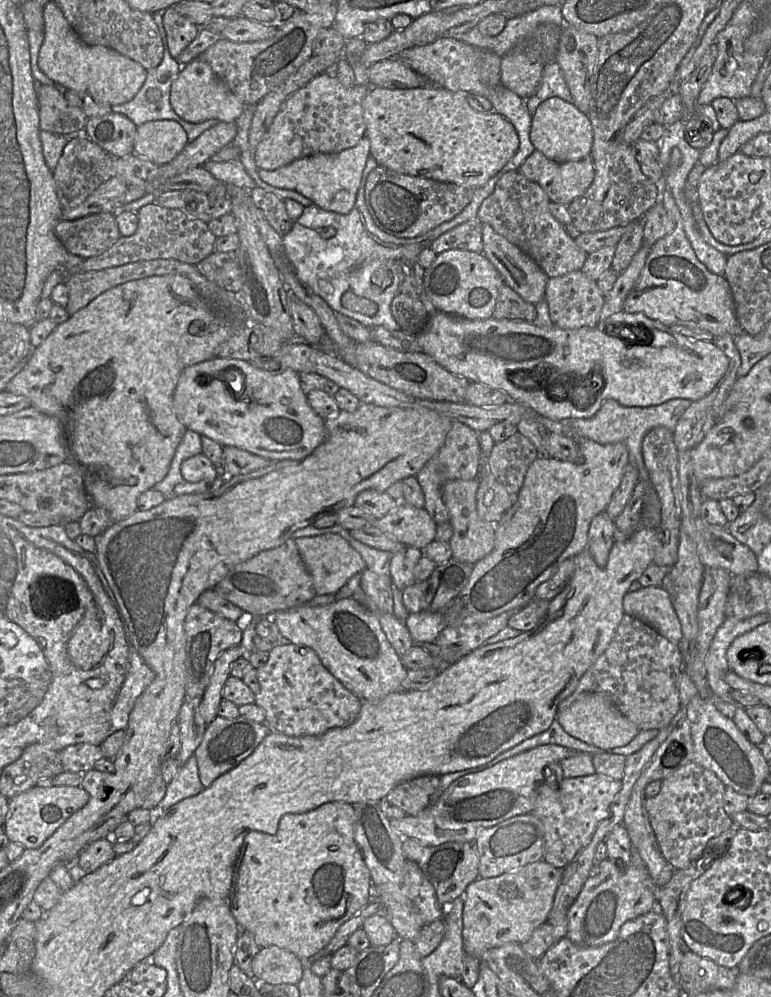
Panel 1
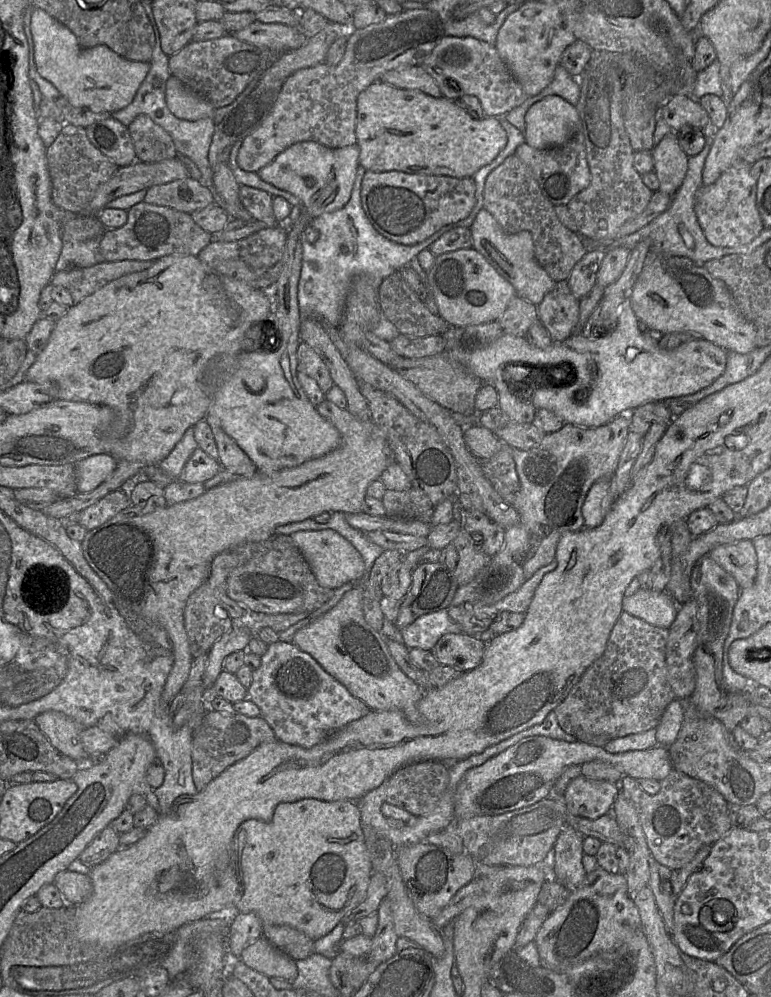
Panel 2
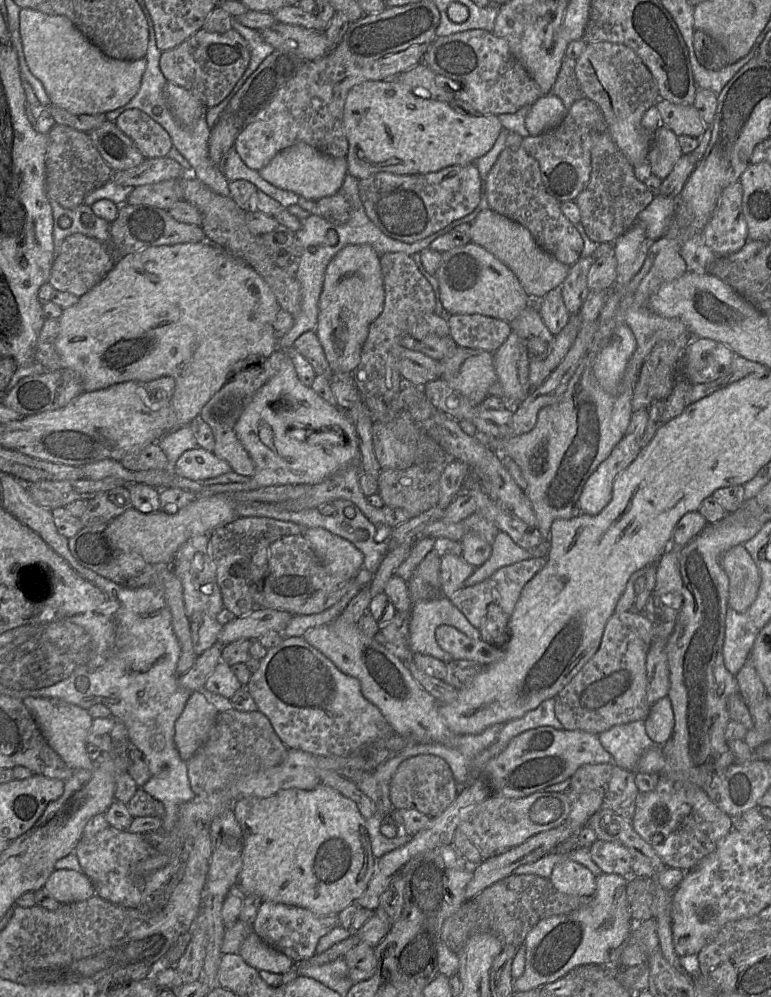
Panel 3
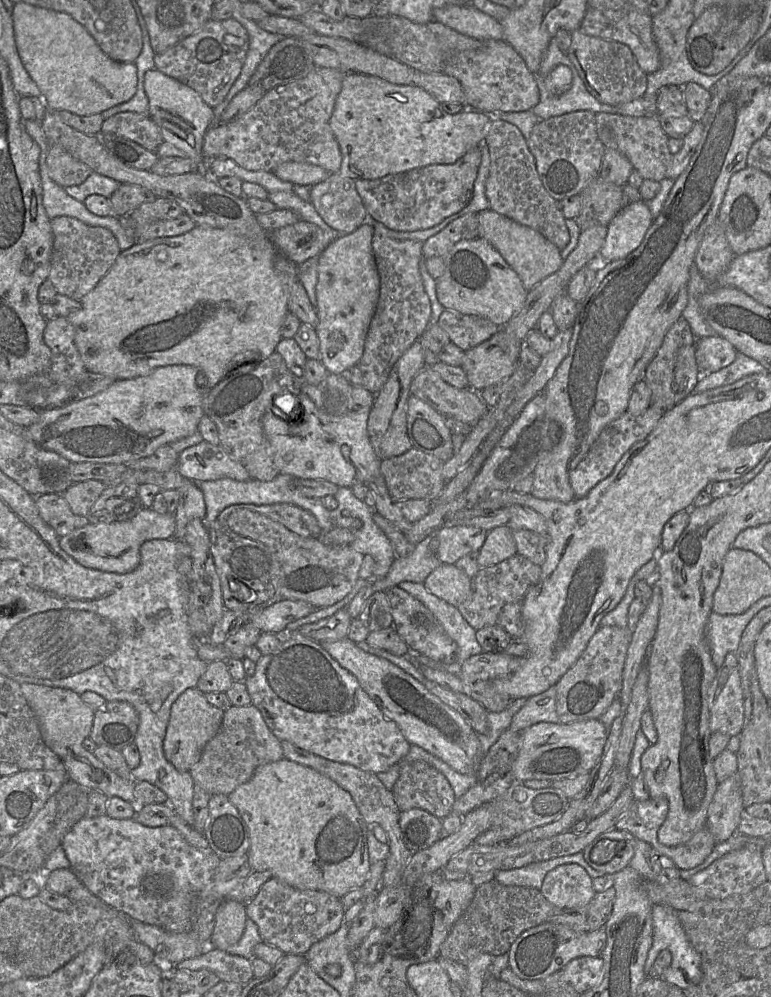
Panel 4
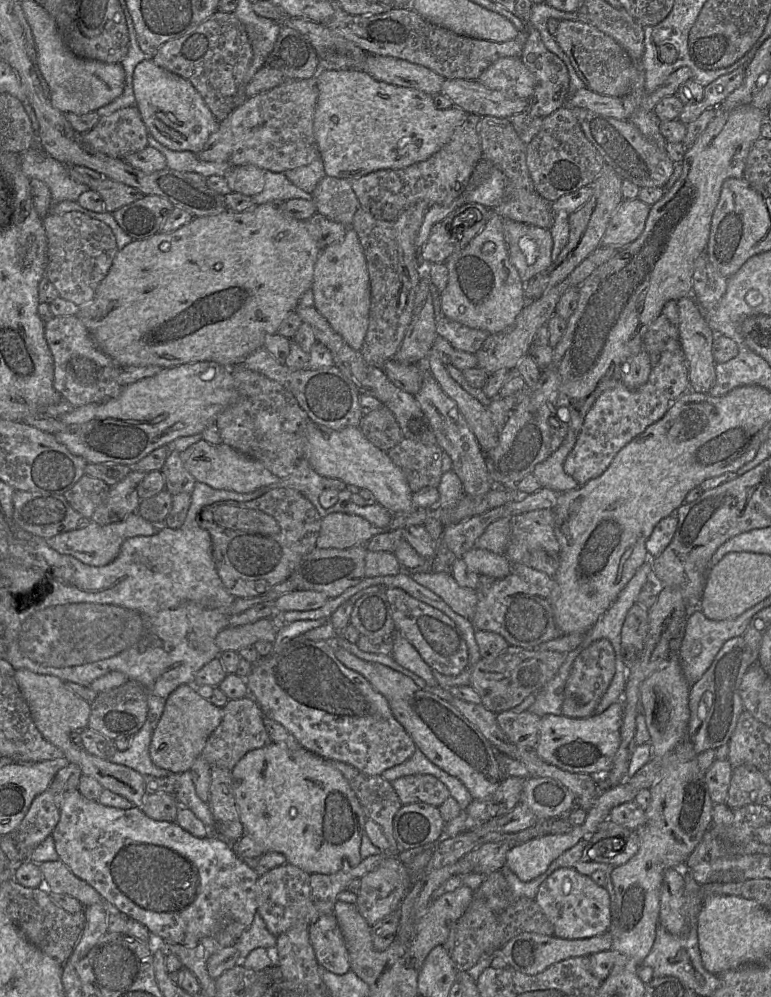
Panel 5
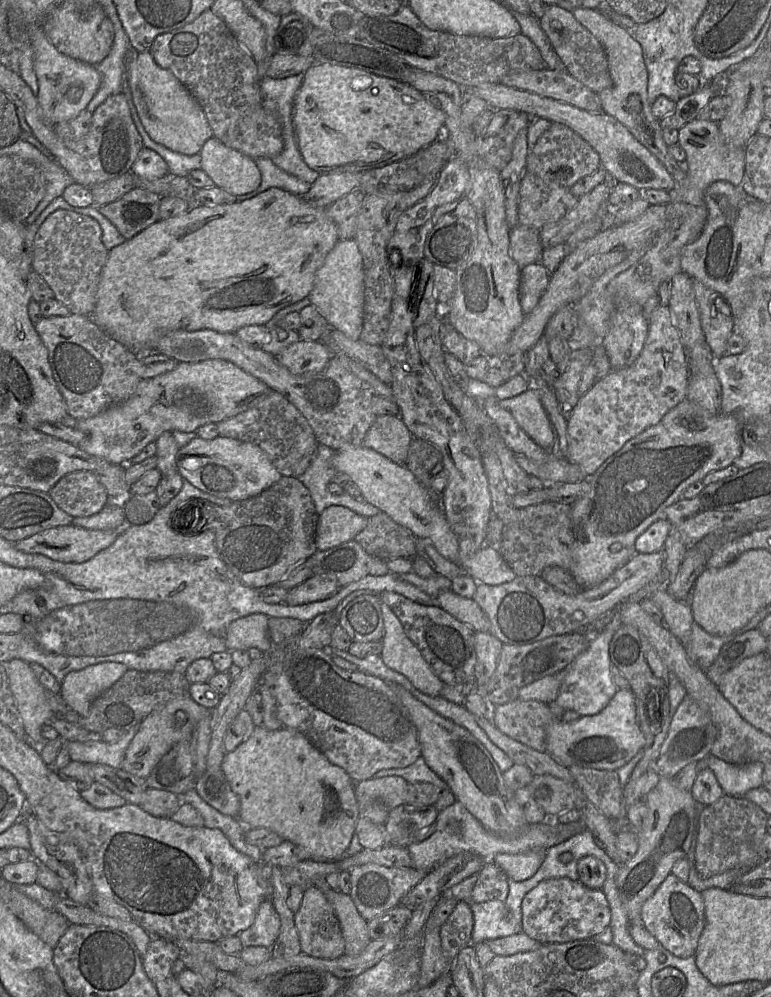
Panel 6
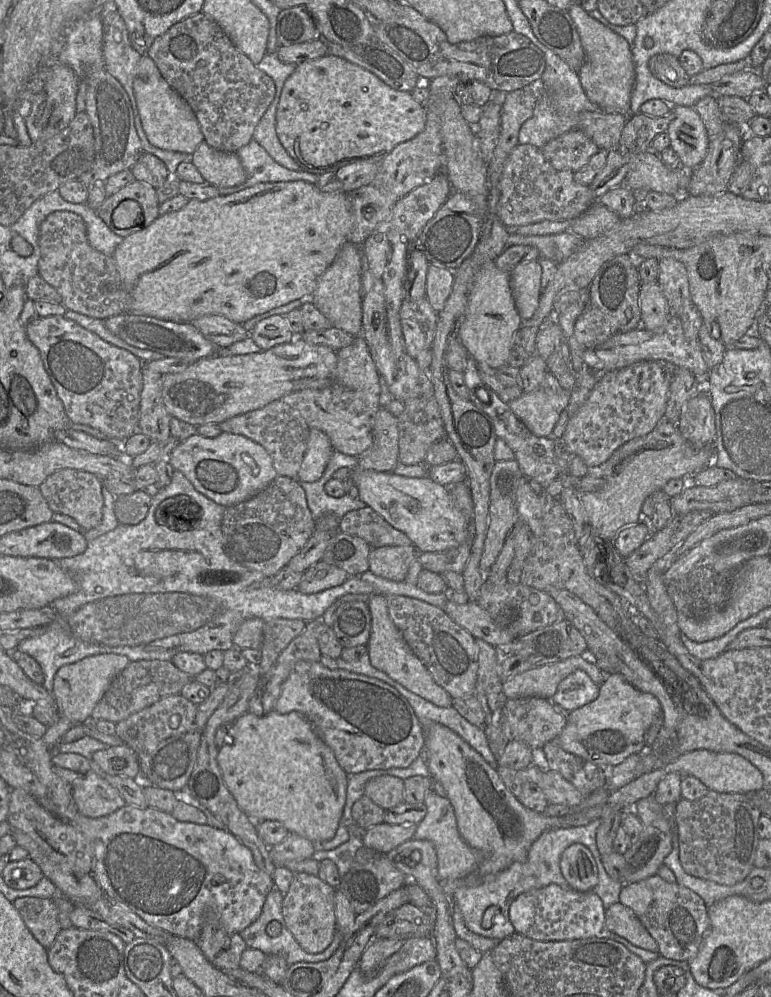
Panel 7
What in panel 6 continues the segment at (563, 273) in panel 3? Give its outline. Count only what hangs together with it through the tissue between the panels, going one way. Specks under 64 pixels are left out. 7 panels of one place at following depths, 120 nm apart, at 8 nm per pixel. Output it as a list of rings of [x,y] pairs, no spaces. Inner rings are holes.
[[[516,225],[509,232],[509,254],[523,268],[541,262],[544,247],[540,240],[540,230],[524,225]]]

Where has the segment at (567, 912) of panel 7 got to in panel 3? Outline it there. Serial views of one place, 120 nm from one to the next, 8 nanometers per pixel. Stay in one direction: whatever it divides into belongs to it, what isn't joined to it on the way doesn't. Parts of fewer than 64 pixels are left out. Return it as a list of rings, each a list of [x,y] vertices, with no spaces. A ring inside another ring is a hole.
[[[567,859],[557,864],[549,877],[561,893],[591,898],[596,888],[596,878],[585,866]]]

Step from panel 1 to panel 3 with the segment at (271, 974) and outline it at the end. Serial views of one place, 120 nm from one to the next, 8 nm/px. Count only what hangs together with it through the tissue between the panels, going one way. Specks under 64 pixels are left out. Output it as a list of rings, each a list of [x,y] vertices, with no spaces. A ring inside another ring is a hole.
[[[253,932],[243,941],[239,955],[257,971],[280,975],[287,973],[294,964],[289,957],[268,946]]]

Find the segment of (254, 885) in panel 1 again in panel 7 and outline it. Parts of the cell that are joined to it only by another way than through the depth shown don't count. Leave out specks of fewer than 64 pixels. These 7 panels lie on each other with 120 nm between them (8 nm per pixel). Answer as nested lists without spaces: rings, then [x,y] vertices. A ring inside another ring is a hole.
[[[272,710],[263,716],[246,712],[238,717],[233,724],[232,741],[219,748],[217,762],[224,782],[240,809],[256,823],[279,821],[291,834],[298,834],[317,845],[331,840],[343,822],[348,774],[310,722],[296,711],[280,714]]]

